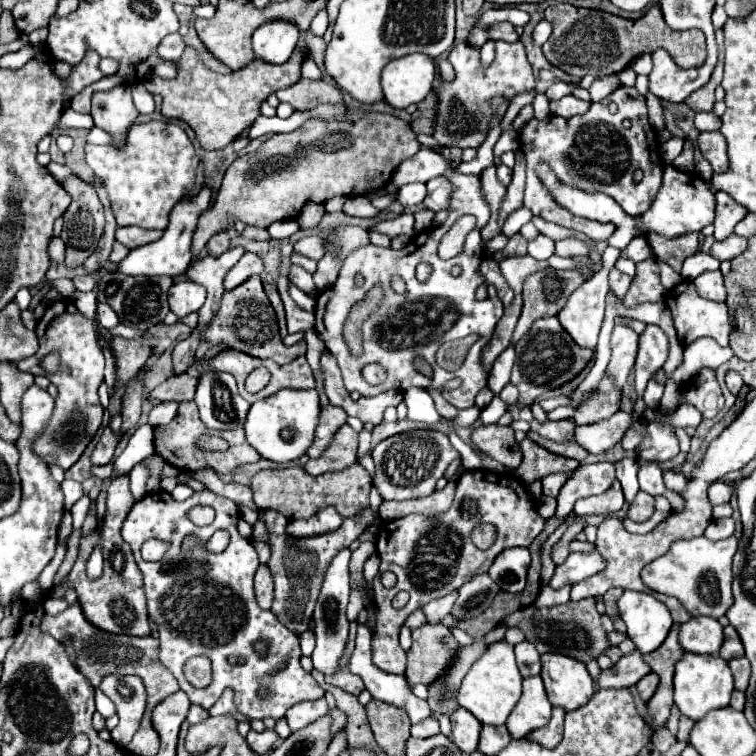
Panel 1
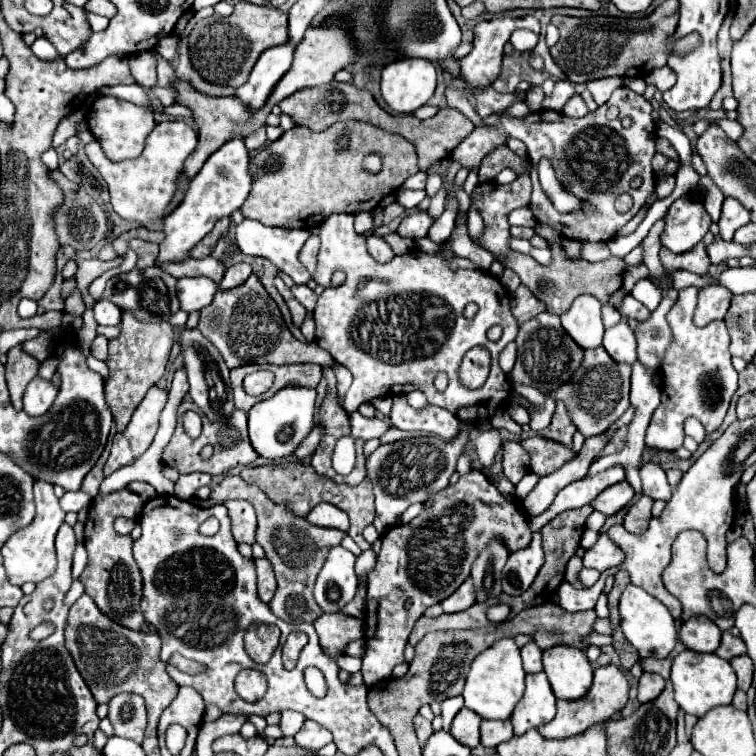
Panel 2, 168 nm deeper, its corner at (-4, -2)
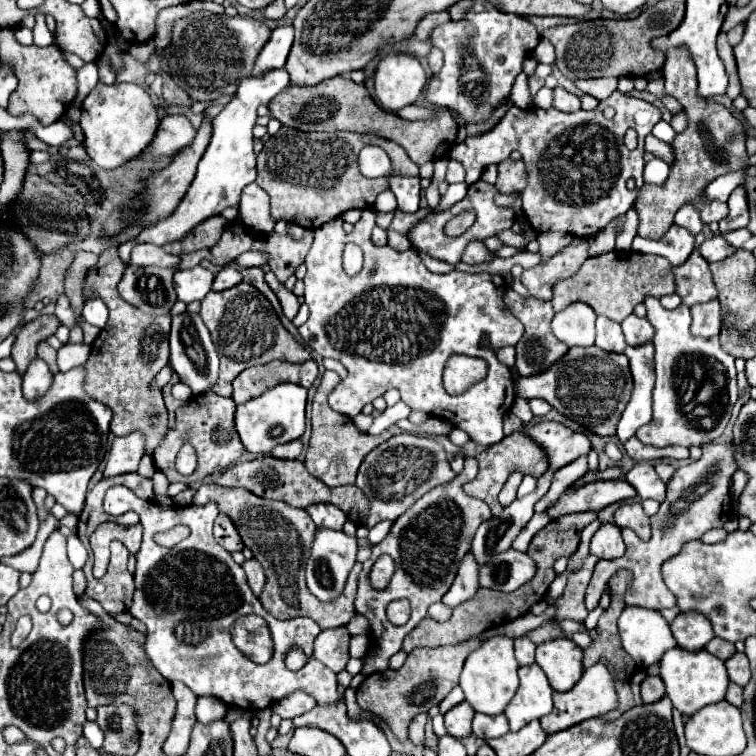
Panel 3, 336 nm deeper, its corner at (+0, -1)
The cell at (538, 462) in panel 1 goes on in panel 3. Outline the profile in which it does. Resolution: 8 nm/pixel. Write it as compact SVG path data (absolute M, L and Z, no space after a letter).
M523 433L509 435L509 437L505 437L501 443L497 443L497 445L493 445L493 447L485 449L483 453L477 455L477 461L479 461L479 473L477 473L477 477L475 477L471 483L465 485L465 491L467 491L471 497L483 499L483 501L489 505L489 509L491 509L493 515L499 515L504 509L498 502L497 497L499 491L501 491L503 485L505 485L507 477L509 477L513 471L519 471L519 473L523 473L523 475L531 475L531 477L539 479L539 477L547 471L547 467L549 467L543 449L537 447L537 443L533 443L533 441L531 441L527 435L523 435Z

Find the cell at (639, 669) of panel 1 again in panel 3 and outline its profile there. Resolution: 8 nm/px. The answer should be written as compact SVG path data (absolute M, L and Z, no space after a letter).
M595 663L593 667L583 671L581 679L577 681L577 685L573 689L565 691L565 693L553 693L553 703L555 703L553 711L541 719L541 727L547 735L569 729L585 719L605 715L617 707L617 693L613 689L613 675L607 671L607 667L603 663Z

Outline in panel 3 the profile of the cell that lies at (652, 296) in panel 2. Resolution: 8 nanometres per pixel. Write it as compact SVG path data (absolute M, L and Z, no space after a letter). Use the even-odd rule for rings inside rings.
M647 297L645 299L645 307L647 307L647 321L655 329L653 345L655 345L655 373L657 373L657 381L655 381L655 389L653 389L653 419L645 427L641 427L637 431L637 439L641 443L653 445L653 447L667 447L667 445L683 445L683 447L697 445L697 447L701 447L705 443L715 441L725 431L725 427L729 423L729 417L731 417L731 409L733 409L733 405L737 401L735 357L731 357L729 353L725 353L721 349L719 337L713 337L711 341L691 337L691 333L689 333L689 307L687 305L679 305L677 309L669 311L669 309L661 307L659 299ZM701 393L711 395L711 401L721 403L721 405L693 403Z

